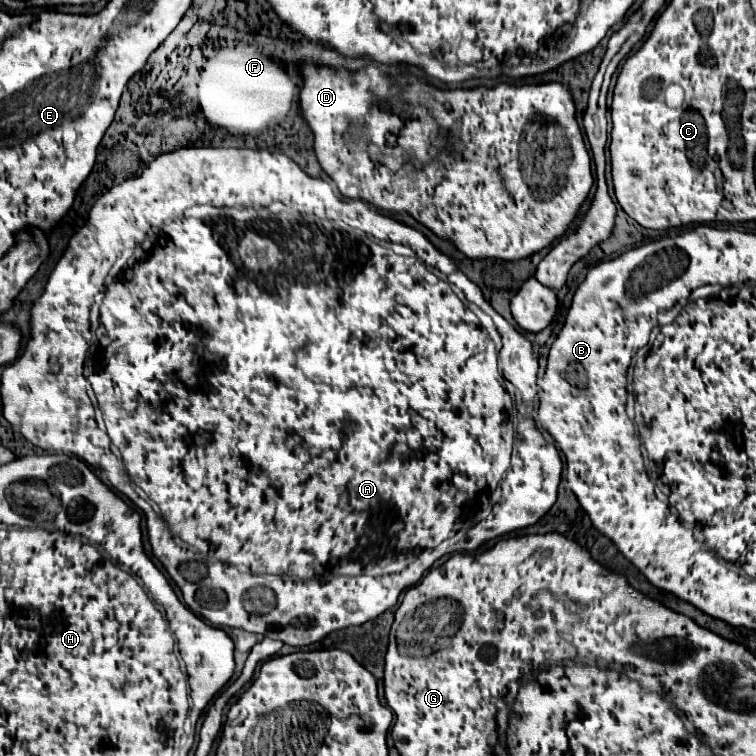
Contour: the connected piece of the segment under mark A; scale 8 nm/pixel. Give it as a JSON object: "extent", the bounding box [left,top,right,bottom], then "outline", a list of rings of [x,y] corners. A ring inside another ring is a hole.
{"extent":[1,146,563,646],"outline":[[[189,146],[189,148],[179,148],[179,150],[175,150],[175,152],[157,156],[157,158],[143,170],[143,176],[141,176],[141,178],[131,178],[131,180],[125,180],[123,184],[113,186],[111,190],[107,190],[107,192],[93,204],[93,208],[91,208],[91,212],[89,212],[87,224],[85,224],[83,228],[79,228],[79,232],[69,240],[69,246],[67,246],[63,258],[57,262],[55,270],[53,270],[51,276],[49,276],[49,282],[47,282],[47,286],[45,286],[43,296],[33,304],[33,308],[31,308],[31,322],[33,322],[33,330],[31,330],[31,340],[29,340],[27,346],[25,346],[25,352],[19,356],[19,360],[15,360],[11,366],[5,368],[3,378],[1,378],[3,416],[5,416],[13,426],[17,426],[17,428],[21,430],[21,434],[23,434],[31,444],[39,446],[39,448],[45,452],[65,453],[83,458],[89,466],[93,466],[101,476],[107,478],[107,482],[111,484],[113,490],[125,494],[127,498],[133,496],[133,502],[135,502],[135,505],[142,510],[143,515],[147,518],[147,530],[149,530],[149,542],[151,542],[153,554],[157,556],[157,560],[165,566],[165,570],[171,574],[171,578],[173,578],[173,580],[177,582],[177,586],[181,588],[185,604],[187,604],[197,616],[201,616],[203,620],[207,620],[207,622],[211,622],[211,624],[215,624],[215,626],[231,626],[231,628],[241,628],[241,630],[247,630],[247,632],[257,632],[257,634],[263,634],[263,636],[273,638],[273,640],[279,638],[283,644],[289,644],[289,646],[309,646],[309,644],[321,640],[323,636],[327,636],[327,634],[333,632],[333,630],[341,630],[341,628],[347,628],[347,626],[359,626],[359,624],[363,624],[363,622],[367,622],[367,620],[373,620],[375,616],[379,616],[379,614],[385,612],[387,608],[391,608],[391,606],[397,602],[401,590],[405,590],[405,588],[409,588],[409,586],[415,586],[415,584],[421,580],[421,576],[433,566],[433,562],[439,560],[441,556],[451,554],[451,552],[457,552],[457,550],[471,552],[471,550],[475,550],[479,544],[483,544],[485,540],[491,540],[491,538],[509,534],[509,532],[513,532],[513,530],[531,526],[531,524],[535,524],[535,522],[555,504],[555,500],[557,500],[557,486],[559,486],[559,480],[561,480],[561,466],[563,466],[563,464],[561,464],[561,458],[559,458],[557,448],[555,448],[551,442],[547,442],[547,440],[539,434],[539,430],[535,428],[535,422],[533,422],[533,404],[535,404],[535,396],[537,396],[537,390],[535,390],[535,388],[537,388],[537,382],[535,382],[535,380],[537,380],[537,368],[539,368],[539,366],[537,366],[537,358],[535,358],[535,354],[533,354],[531,342],[529,342],[517,328],[513,328],[503,316],[499,316],[499,314],[489,306],[489,302],[483,298],[481,290],[479,290],[463,272],[459,272],[457,266],[455,266],[455,262],[453,262],[451,258],[447,258],[445,254],[441,254],[421,232],[417,232],[417,230],[413,230],[413,228],[409,228],[409,226],[405,226],[405,224],[401,224],[401,222],[391,220],[388,215],[384,215],[374,208],[369,208],[369,206],[367,206],[365,202],[361,202],[361,200],[349,200],[349,202],[342,200],[339,196],[336,196],[335,192],[331,190],[331,186],[329,186],[325,180],[307,176],[307,174],[305,174],[291,158],[287,158],[285,154],[269,152],[269,150],[249,150],[249,148],[241,148],[241,150],[239,150],[239,148],[213,148],[213,146],[203,148],[203,146]],[[373,240],[391,240],[391,242],[405,244],[405,246],[409,246],[409,248],[419,256],[419,260],[417,260],[417,258],[407,258],[407,256],[397,256],[391,248],[385,248],[385,246],[381,246],[381,244],[377,244],[377,242],[373,242]],[[301,252],[317,252],[319,258],[317,258],[317,260],[301,260]],[[427,266],[445,272],[447,278],[449,278],[449,282],[455,284],[457,288],[461,288],[463,294],[467,294],[467,300],[471,300],[473,304],[477,304],[481,310],[485,310],[485,312],[493,318],[493,322],[495,322],[495,326],[497,326],[497,330],[499,330],[499,334],[501,334],[501,338],[503,338],[503,348],[501,348],[498,355],[499,368],[497,368],[497,350],[495,350],[495,344],[491,342],[489,334],[485,332],[485,328],[481,326],[481,322],[477,320],[477,316],[455,296],[455,292],[451,290],[451,286],[449,286],[447,282],[443,282],[441,278],[437,278],[433,272],[429,272]],[[103,288],[105,288],[105,298],[103,298],[103,304],[101,304],[99,328],[97,328],[97,332],[95,332],[97,344],[89,350],[89,356],[87,356],[92,337],[91,326],[89,326],[89,324],[91,324],[89,308],[91,308],[91,304],[93,304],[93,296],[95,296],[97,292],[101,292]],[[83,362],[85,362],[85,376],[87,376],[89,384],[93,386],[93,392],[95,392],[97,402],[99,402],[99,410],[103,412],[103,420],[105,420],[105,426],[107,426],[107,433],[106,431],[99,430],[97,420],[95,420],[95,408],[93,408],[93,404],[91,404],[87,392],[85,392],[87,380],[85,380],[85,376],[83,376]],[[511,397],[515,402],[517,410],[519,410],[519,426],[517,426],[515,444],[513,444],[513,434],[515,434],[515,430],[513,430],[513,424],[511,424],[511,418],[509,418],[509,408],[513,406]],[[111,442],[121,450],[123,463],[116,456],[113,456]],[[511,446],[513,446],[513,452],[515,452],[515,464],[513,464],[513,466],[509,468],[509,472],[505,474],[505,480],[503,480],[503,484],[501,484],[501,500],[495,502],[495,514],[489,514],[489,508],[491,508],[489,496],[491,496],[491,492],[497,488],[497,484],[501,482],[503,472],[505,472],[507,466],[509,466]],[[133,482],[159,506],[161,514],[157,514],[149,503],[146,503],[145,500],[135,494],[133,488],[129,488],[129,483],[133,487]],[[173,514],[179,514],[179,536],[181,536],[181,540],[185,540],[187,544],[191,544],[191,546],[195,546],[195,548],[199,550],[199,560],[197,560],[197,554],[193,554],[193,552],[187,550],[187,548],[181,548],[181,546],[175,542],[173,534],[169,532],[169,524],[165,524],[165,520],[167,520],[167,522],[169,522],[169,520],[175,520]],[[469,522],[477,522],[477,524],[475,524],[473,528],[469,528],[467,532],[457,534],[457,532],[459,532],[465,524],[469,524]],[[237,564],[249,566],[251,572],[265,572],[265,574],[275,574],[275,576],[271,576],[271,578],[267,580],[267,578],[263,578],[263,576],[245,574],[245,572],[239,572],[239,570],[235,568]],[[361,564],[363,564],[363,572],[367,572],[367,574],[373,574],[373,568],[383,568],[385,564],[395,564],[395,566],[399,566],[399,570],[397,570],[397,572],[385,572],[385,574],[373,574],[373,576],[355,576],[355,574],[361,572]]]}

